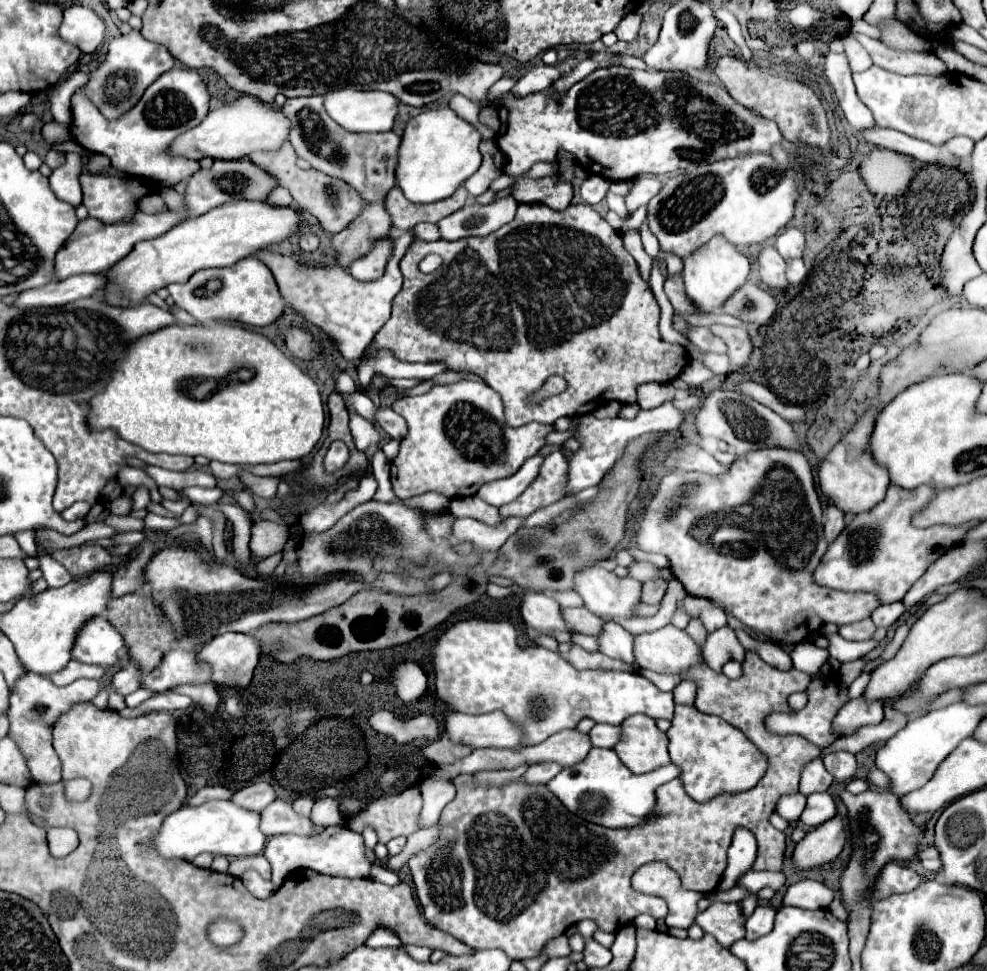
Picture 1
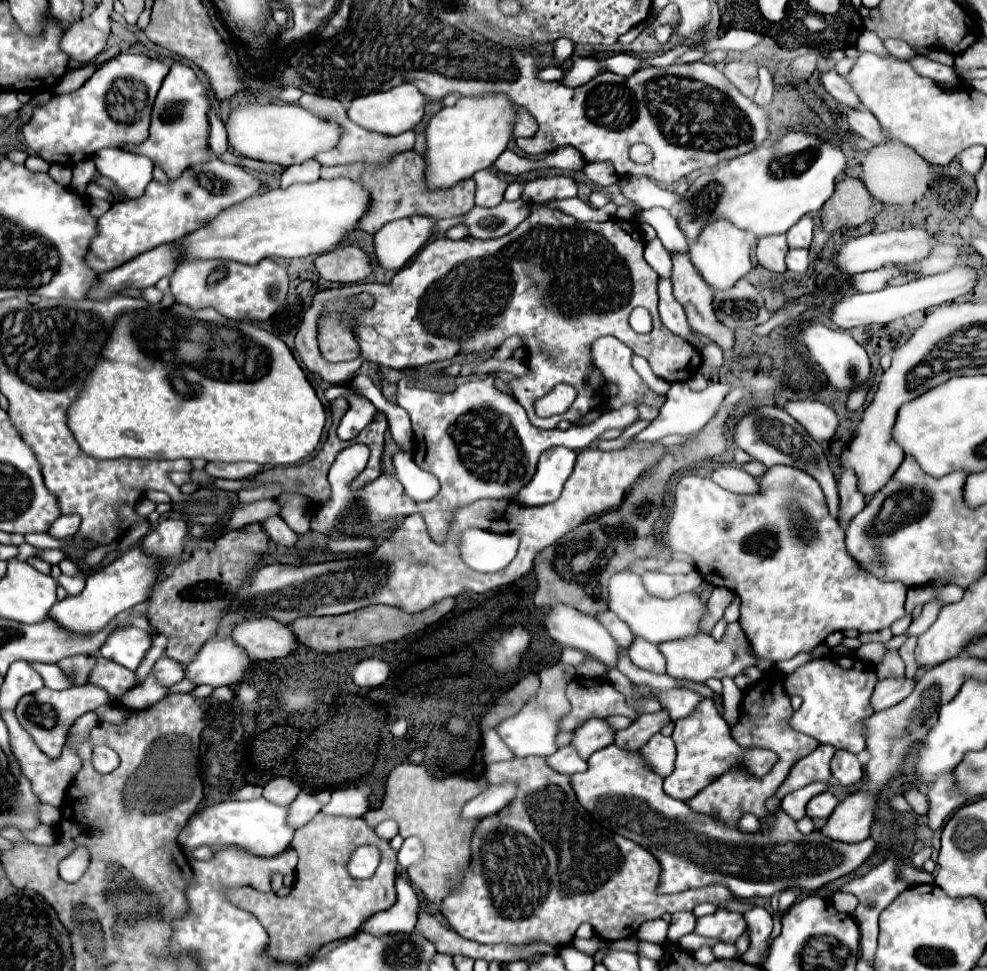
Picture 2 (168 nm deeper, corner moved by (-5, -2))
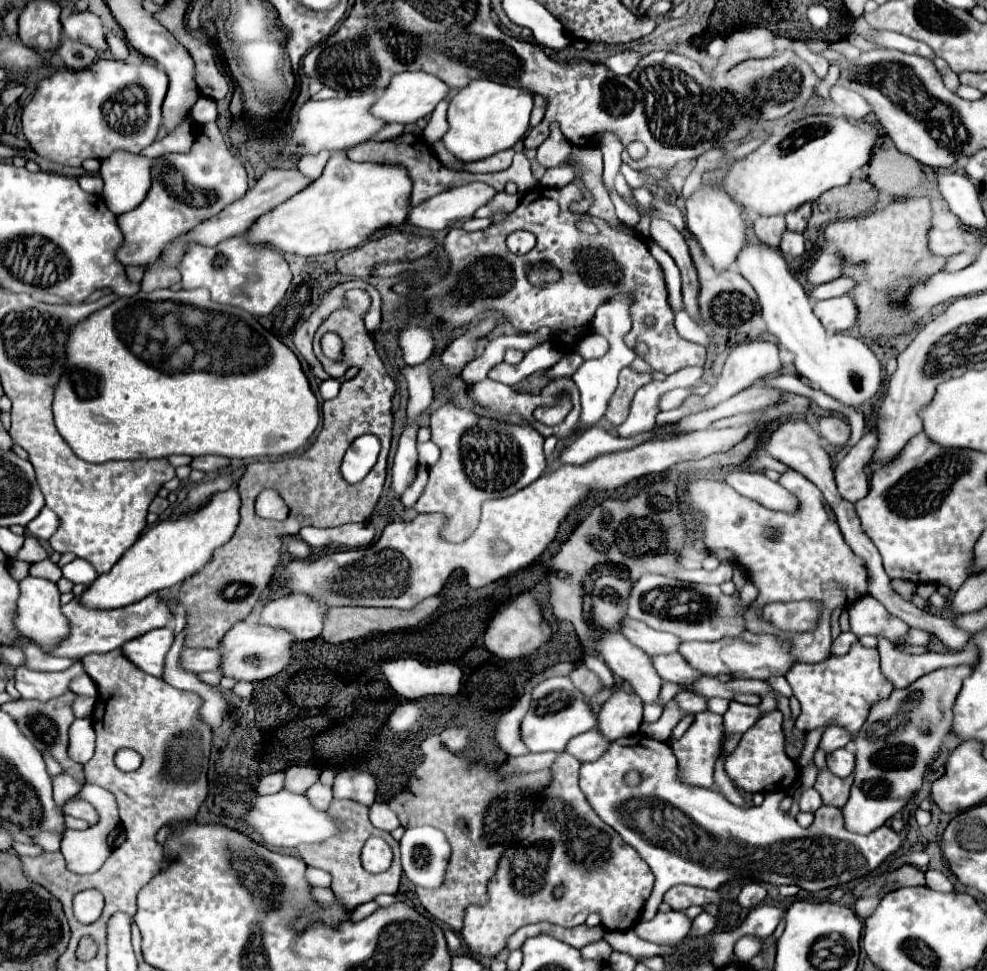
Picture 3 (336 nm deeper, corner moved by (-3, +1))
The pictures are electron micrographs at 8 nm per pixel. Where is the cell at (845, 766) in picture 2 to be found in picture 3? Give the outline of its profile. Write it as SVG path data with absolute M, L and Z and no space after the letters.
M837 749L827 755L827 767L837 777L849 777L855 769L855 755L849 749Z

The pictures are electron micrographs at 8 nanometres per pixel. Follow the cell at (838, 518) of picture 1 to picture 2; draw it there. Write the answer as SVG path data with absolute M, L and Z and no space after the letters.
M845 470L841 474L837 488L839 488L839 498L841 498L837 522L845 528L853 520L853 516L857 516L865 508L865 498L857 490L857 478L851 470Z

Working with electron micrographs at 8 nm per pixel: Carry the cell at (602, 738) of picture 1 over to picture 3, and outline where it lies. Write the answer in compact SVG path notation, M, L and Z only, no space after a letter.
M681 691L677 697L679 709L683 709L685 713L697 713L697 711L705 711L707 709L707 697L699 695L699 693L691 693L691 691Z

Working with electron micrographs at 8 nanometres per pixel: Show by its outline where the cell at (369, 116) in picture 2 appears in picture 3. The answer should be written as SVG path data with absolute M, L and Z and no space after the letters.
M405 71L405 73L399 73L391 79L389 87L381 93L379 101L373 105L373 115L387 121L387 123L415 123L417 119L421 117L427 117L433 113L435 105L439 101L443 101L449 93L449 85L439 81L439 77L435 75L429 75L429 73L423 73L423 71Z

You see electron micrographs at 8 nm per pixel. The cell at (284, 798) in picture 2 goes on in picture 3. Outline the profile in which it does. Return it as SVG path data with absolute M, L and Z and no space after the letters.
M313 765L289 767L285 771L285 787L295 793L305 793L313 783L319 781L319 775L321 775L321 769Z

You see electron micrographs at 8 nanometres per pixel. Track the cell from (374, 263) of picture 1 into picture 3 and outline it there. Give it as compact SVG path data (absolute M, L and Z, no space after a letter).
M467 183L463 187L439 193L411 209L407 223L439 231L449 227L453 221L471 219L473 213L493 199L497 191L487 183Z

